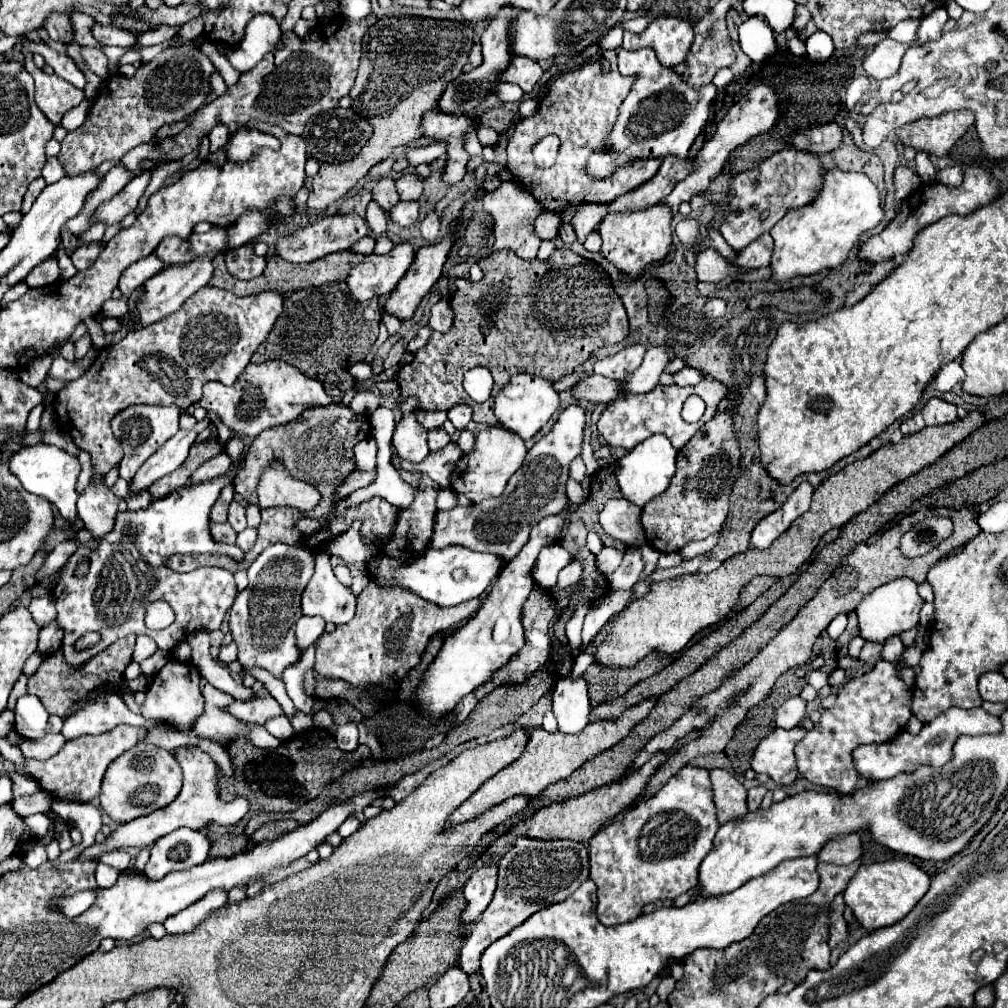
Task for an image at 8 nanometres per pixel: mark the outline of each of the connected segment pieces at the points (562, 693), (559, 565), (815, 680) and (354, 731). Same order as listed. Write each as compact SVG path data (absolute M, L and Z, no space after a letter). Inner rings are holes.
M584 676L578 678L558 678L552 690L552 710L558 720L558 730L576 734L590 720L590 700L588 700L588 682Z
M550 544L540 550L532 576L538 586L552 588L556 584L558 572L570 562L572 562L572 556L568 554L568 550L564 550L560 544Z
M814 670L814 672L810 672L808 684L810 684L810 686L814 686L816 690L820 690L820 688L828 686L828 678L830 678L830 674L828 674L828 672L820 672L820 670Z
M346 722L346 724L340 724L336 728L336 744L340 750L354 750L358 746L358 728L354 722Z

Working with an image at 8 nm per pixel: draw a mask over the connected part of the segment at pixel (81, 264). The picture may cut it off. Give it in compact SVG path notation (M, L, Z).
M86 242L86 244L82 244L82 246L72 254L72 262L74 262L76 270L86 270L86 268L90 268L90 266L96 262L96 258L102 254L102 250L104 250L104 244L102 244L102 242Z

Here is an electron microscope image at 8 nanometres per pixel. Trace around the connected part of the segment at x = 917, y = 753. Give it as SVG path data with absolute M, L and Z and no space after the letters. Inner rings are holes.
M948 708L948 712L942 712L936 720L922 726L920 734L900 732L900 736L894 736L888 742L882 744L862 744L852 752L856 770L866 780L882 780L892 778L898 772L914 770L918 764L932 764L940 766L946 764L952 758L952 746L960 734L996 734L1000 732L1000 720L992 714L988 714L984 708L972 708L972 710L960 710L960 708Z

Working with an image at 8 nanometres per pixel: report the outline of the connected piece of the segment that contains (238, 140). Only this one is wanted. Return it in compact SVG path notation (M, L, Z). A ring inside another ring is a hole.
M244 126L228 138L228 142L224 144L224 154L226 154L228 162L244 164L244 162L252 160L252 156L256 156L262 148L280 150L280 140L272 134Z

